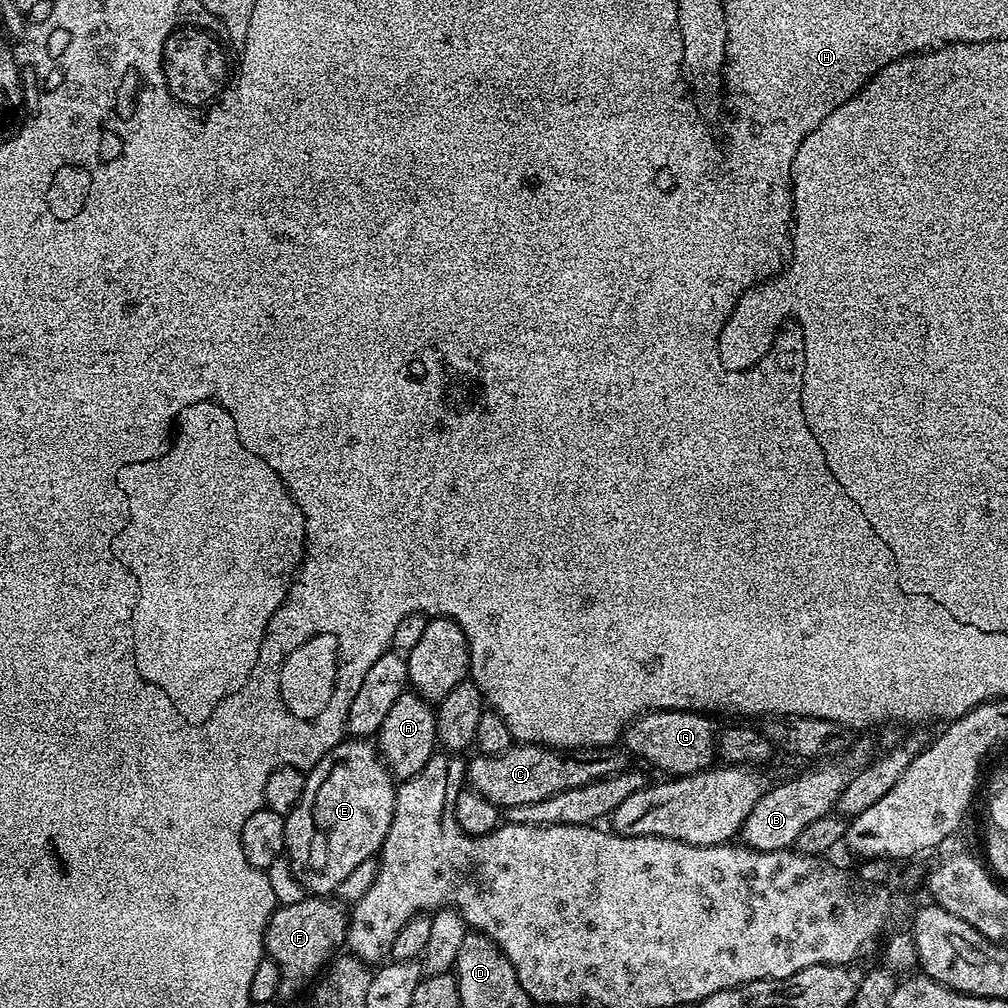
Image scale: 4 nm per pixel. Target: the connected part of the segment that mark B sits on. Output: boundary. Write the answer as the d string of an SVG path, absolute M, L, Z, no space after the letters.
M820 762L809 772L802 772L790 780L784 781L777 788L769 787L754 802L754 810L746 814L742 829L743 847L753 848L759 852L782 852L795 845L798 834L810 822L829 815L835 809L842 790L848 785L849 769L844 769L840 762Z

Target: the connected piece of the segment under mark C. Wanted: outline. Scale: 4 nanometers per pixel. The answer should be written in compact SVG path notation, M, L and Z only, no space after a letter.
M522 744L499 752L497 756L476 754L466 764L466 784L469 789L486 798L497 808L507 810L541 802L568 788L586 786L604 776L621 771L622 764L608 748L569 748L557 751L545 748L543 744Z

